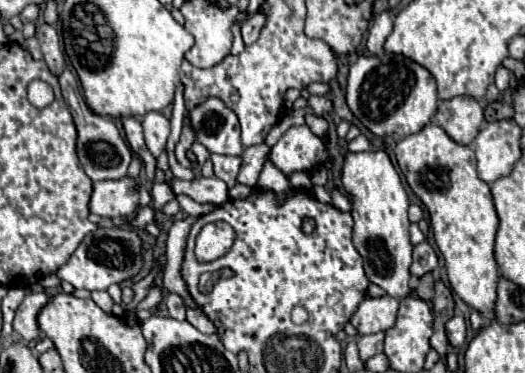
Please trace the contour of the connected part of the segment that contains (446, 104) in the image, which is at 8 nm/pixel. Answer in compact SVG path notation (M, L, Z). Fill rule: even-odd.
M458 95L454 99L446 99L438 105L436 123L462 145L470 145L478 135L480 125L484 123L484 109L476 99L468 95Z

